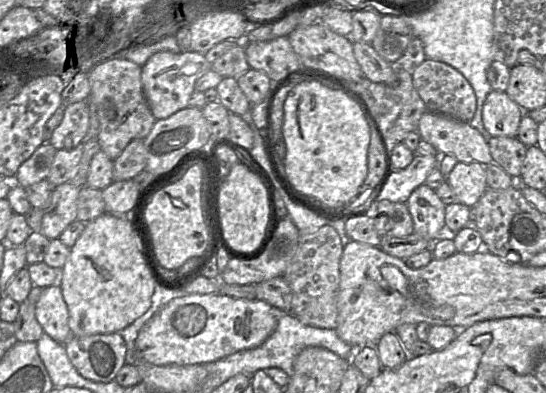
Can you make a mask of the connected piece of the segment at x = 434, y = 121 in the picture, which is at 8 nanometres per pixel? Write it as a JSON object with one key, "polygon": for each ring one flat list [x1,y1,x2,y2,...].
{"polygon":[[426,111,420,118,418,133,439,154,451,155,459,162,482,165,493,162,488,143,469,122]]}

